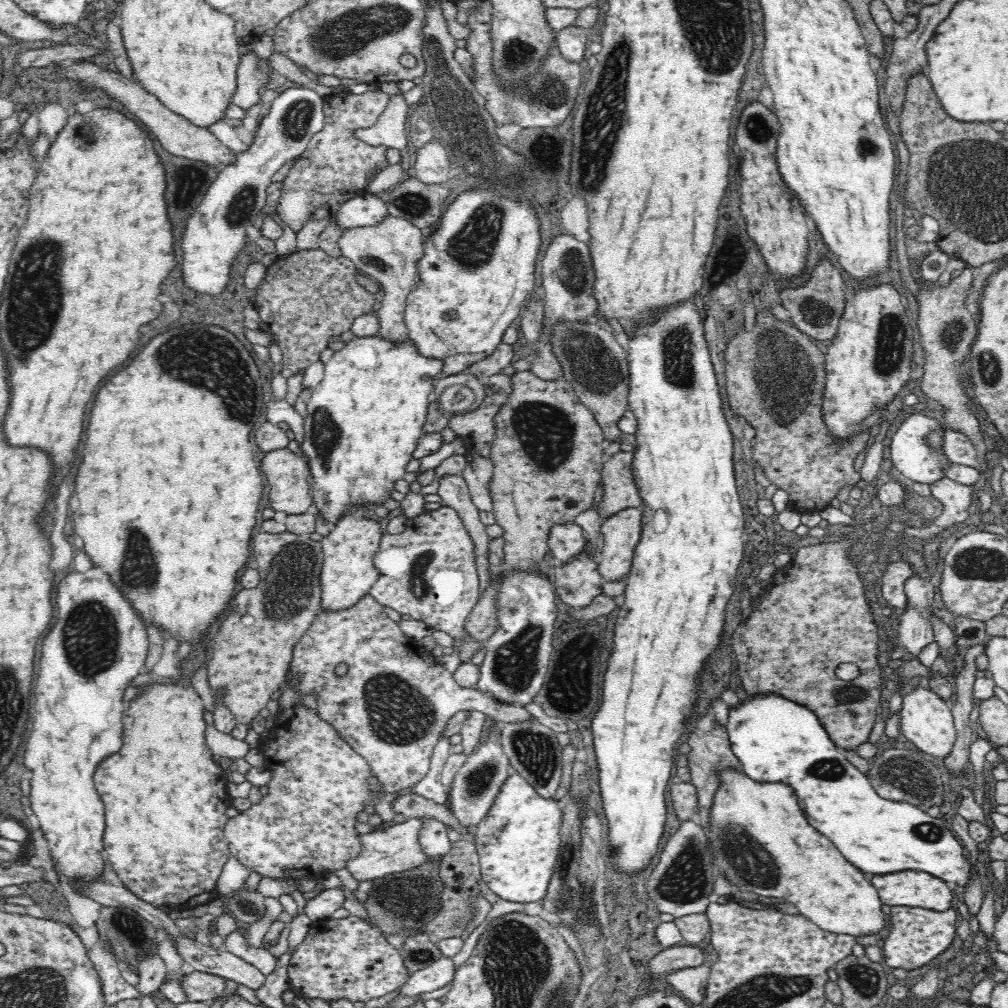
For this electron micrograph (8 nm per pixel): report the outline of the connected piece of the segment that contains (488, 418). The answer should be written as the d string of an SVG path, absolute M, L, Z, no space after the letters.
M488 395L476 410L451 416L448 426L466 440L471 453L476 451L478 455L490 459L496 432L495 416L502 406L504 404L493 405L492 397Z

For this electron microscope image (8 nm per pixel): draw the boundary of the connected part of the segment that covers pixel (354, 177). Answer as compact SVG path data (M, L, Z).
M380 90L366 92L366 94L351 94L344 91L332 94L324 99L324 128L312 136L307 150L294 162L287 176L283 179L280 197L277 201L276 212L280 220L284 221L295 233L302 230L308 220L330 220L336 222L340 205L351 198L367 194L364 187L367 185L368 172L379 168L380 171L389 166L386 160L386 146L369 146L359 140L354 132L362 128L371 128L376 124L382 112L390 102L390 95Z

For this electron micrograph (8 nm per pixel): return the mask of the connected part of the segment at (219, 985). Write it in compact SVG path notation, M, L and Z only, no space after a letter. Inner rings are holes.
M200 971L185 974L180 980L180 986L190 1002L212 1002L224 990L226 979Z

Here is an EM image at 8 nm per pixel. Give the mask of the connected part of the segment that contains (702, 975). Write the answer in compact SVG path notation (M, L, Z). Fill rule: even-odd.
M712 946L706 948L705 954L707 957L702 966L684 967L667 974L667 982L674 991L694 1005L703 1001L709 970L718 960L718 953Z

